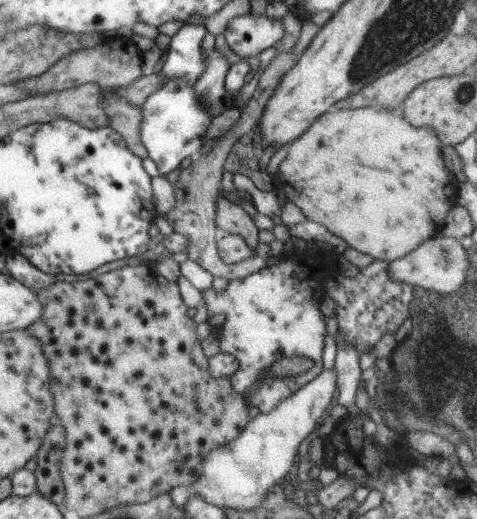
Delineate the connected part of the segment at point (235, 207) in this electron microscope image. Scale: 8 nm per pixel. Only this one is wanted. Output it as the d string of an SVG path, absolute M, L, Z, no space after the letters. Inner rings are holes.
M218 198L216 204L216 226L225 232L239 235L248 244L251 252L258 242L258 229L255 221L238 204L229 202L226 198Z

